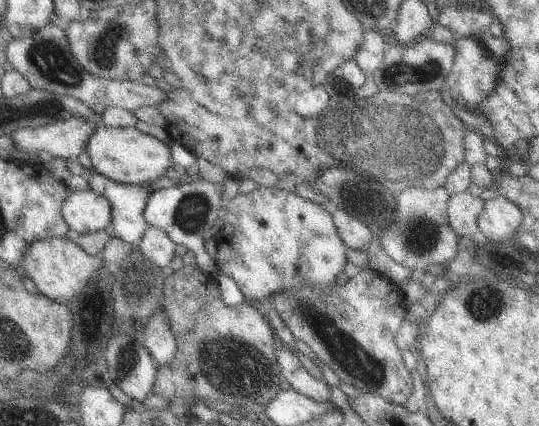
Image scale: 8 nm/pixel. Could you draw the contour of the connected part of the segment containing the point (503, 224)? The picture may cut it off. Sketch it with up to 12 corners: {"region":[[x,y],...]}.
{"region":[[502,195],[486,202],[478,219],[481,237],[513,238],[521,210]]}

